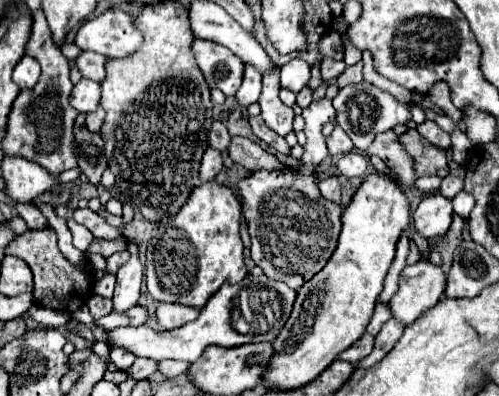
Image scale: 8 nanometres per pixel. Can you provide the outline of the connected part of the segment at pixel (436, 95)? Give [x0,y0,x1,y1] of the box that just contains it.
[426,81,462,123]

